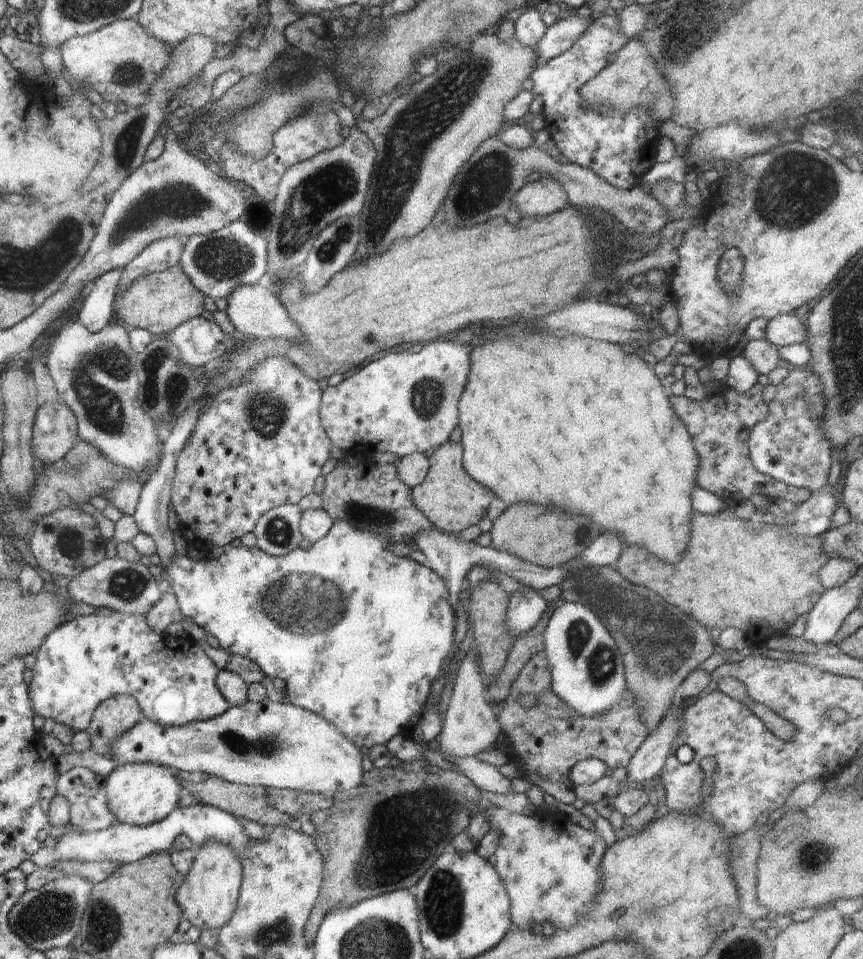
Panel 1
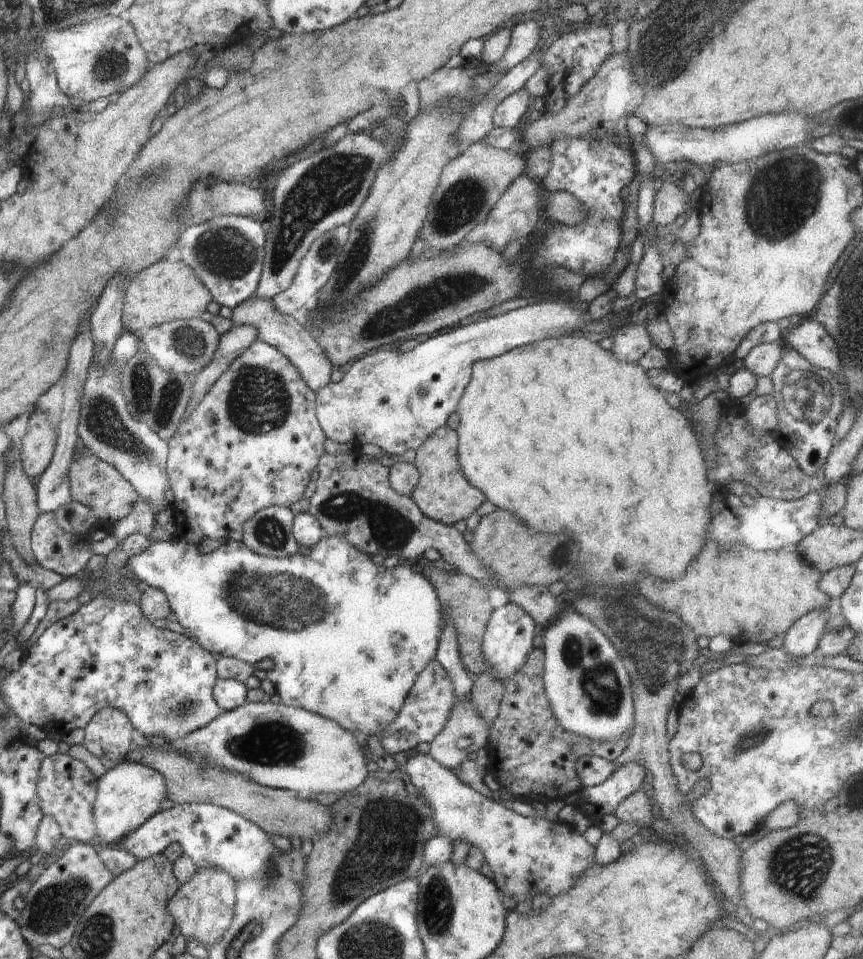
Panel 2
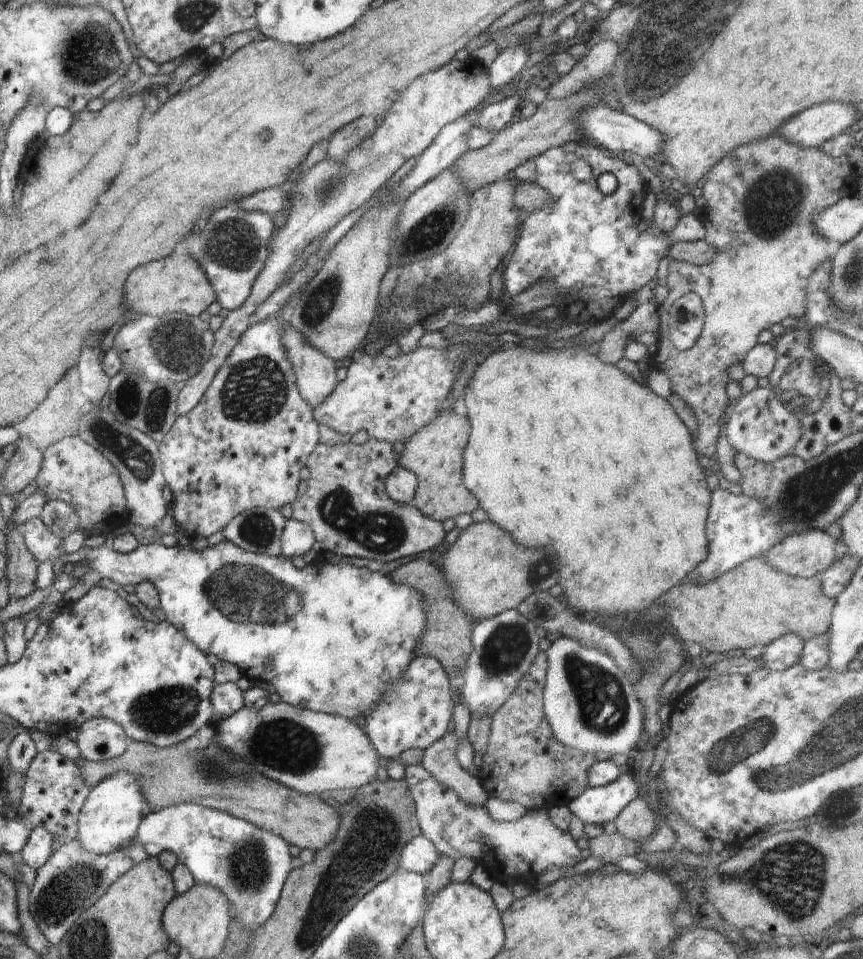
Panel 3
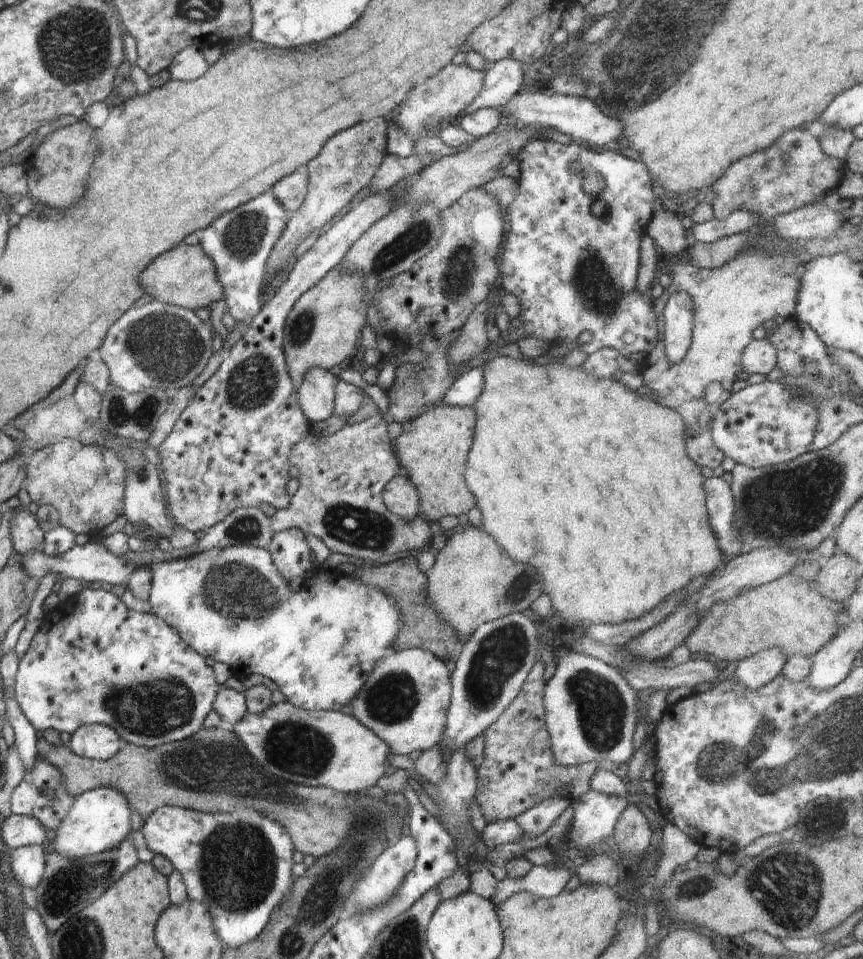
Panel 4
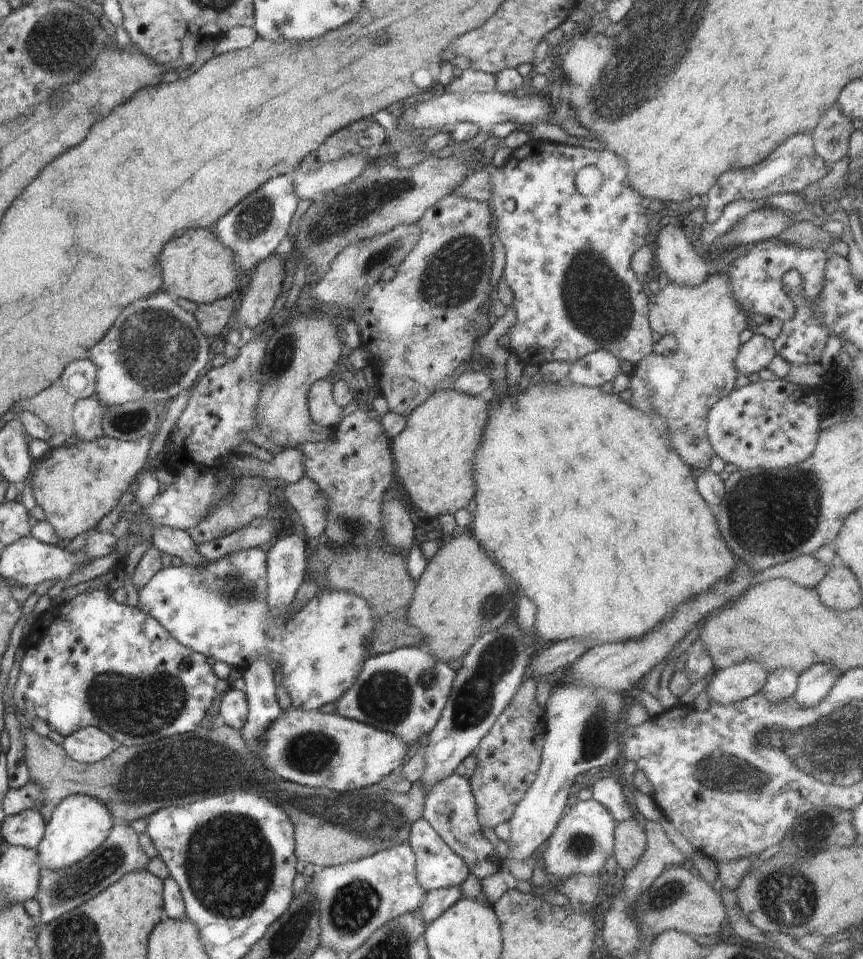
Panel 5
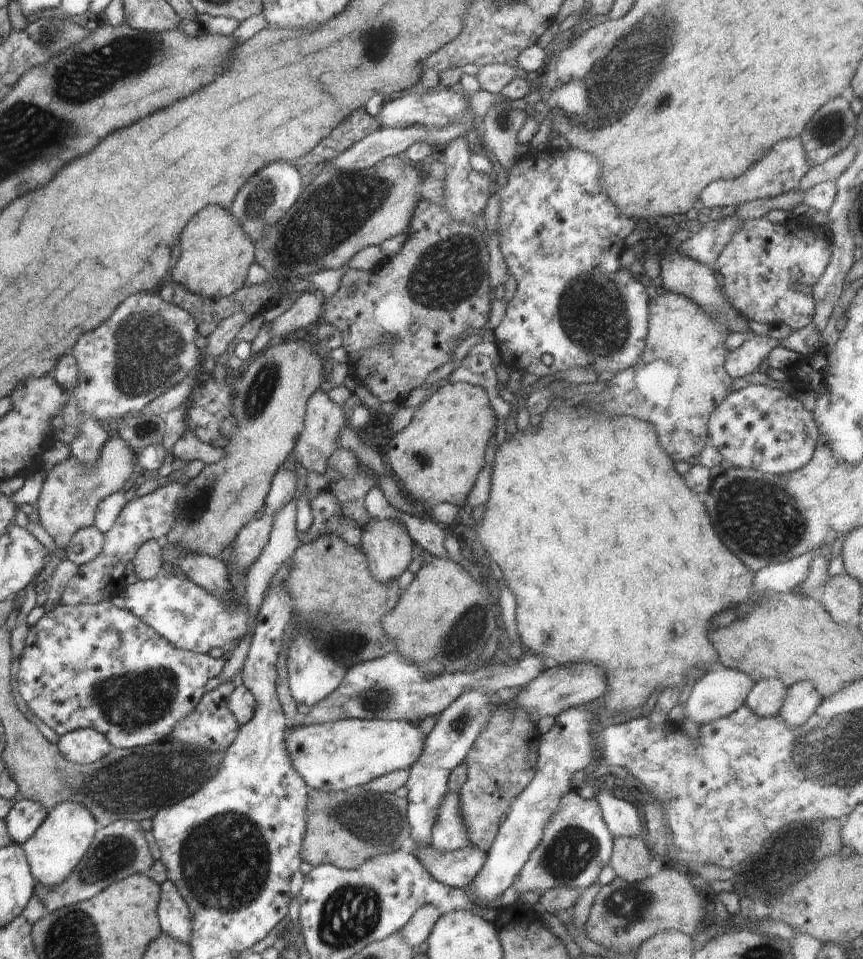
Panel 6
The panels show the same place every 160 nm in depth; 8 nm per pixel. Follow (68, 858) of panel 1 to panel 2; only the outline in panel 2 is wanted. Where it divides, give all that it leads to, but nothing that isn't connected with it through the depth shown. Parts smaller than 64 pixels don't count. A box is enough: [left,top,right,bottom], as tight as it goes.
[114,804,276,881]

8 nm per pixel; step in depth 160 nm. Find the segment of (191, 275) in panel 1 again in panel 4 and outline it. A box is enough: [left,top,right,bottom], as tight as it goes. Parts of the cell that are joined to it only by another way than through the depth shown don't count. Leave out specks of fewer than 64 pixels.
[199,192,289,327]

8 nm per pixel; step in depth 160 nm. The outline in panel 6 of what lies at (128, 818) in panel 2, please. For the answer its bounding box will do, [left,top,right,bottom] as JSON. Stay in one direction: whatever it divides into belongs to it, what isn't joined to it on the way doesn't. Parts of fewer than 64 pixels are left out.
[22,801,98,888]

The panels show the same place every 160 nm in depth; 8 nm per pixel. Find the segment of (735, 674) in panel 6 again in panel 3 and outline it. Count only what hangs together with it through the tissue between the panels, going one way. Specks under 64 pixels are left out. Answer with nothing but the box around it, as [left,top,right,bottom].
[760,633,805,671]

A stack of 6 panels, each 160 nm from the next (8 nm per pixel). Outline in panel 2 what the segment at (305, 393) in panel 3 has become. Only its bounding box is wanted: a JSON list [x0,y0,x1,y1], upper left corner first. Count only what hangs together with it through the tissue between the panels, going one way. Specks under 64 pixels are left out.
[231,297,333,390]

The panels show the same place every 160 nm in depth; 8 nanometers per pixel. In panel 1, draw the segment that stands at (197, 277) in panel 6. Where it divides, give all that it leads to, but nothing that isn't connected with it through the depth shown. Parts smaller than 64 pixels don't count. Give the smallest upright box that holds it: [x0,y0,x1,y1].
[113,266,204,338]

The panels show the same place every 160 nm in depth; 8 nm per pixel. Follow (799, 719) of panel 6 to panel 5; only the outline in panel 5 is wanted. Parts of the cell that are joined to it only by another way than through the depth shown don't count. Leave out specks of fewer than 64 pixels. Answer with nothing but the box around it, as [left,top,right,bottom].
[794,664,839,708]

